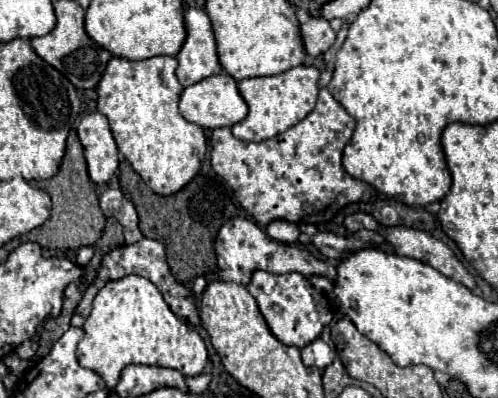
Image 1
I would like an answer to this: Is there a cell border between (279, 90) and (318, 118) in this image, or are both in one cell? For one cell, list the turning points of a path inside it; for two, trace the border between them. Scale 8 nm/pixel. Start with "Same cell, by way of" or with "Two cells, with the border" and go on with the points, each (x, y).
Two cells, with the border (231, 129), (232, 134), (240, 140), (261, 142), (275, 138), (292, 128), (292, 126), (295, 126), (300, 120), (304, 120), (314, 110), (319, 90)

